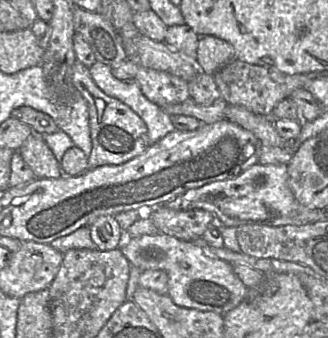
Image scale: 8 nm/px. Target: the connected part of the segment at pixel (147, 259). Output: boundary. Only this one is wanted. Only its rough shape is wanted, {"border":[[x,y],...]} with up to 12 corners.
{"border":[[163,234],[118,248],[131,267],[163,270],[183,308],[224,315],[248,288],[227,261]]}

